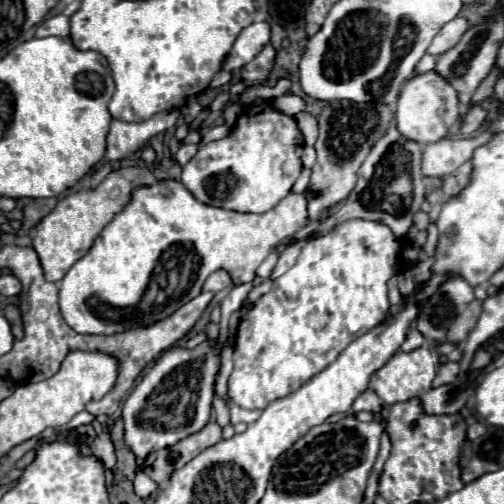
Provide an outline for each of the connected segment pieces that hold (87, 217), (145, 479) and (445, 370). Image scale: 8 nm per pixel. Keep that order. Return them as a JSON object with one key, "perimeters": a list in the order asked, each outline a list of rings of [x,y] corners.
{"perimeters":[[[[124,167],[112,171],[94,191],[78,191],[64,197],[56,209],[36,225],[36,237],[32,239],[46,281],[58,283],[66,275],[66,269],[70,269],[70,265],[74,265],[74,261],[78,261],[78,257],[82,257],[82,253],[94,245],[94,237],[98,237],[98,233],[114,219],[114,215],[118,215],[130,203],[132,191],[136,187],[154,183],[156,177],[146,167]]],[[[140,469],[140,471],[136,473],[136,479],[134,479],[134,491],[136,491],[142,499],[146,499],[146,497],[152,495],[156,489],[158,489],[158,485]]],[[[448,361],[444,363],[440,369],[438,369],[438,377],[434,379],[434,387],[440,387],[440,385],[446,385],[446,383],[452,383],[456,379],[460,371],[460,365],[454,363],[454,361]]]]}

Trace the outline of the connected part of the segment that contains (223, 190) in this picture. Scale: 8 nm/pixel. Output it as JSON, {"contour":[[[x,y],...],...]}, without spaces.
{"contour":[[[256,101],[250,109],[238,115],[238,121],[228,137],[198,149],[198,153],[182,167],[182,183],[198,201],[206,205],[232,209],[240,213],[266,213],[290,193],[292,185],[300,177],[302,149],[304,149],[304,141],[296,119],[284,115],[266,101]]]}

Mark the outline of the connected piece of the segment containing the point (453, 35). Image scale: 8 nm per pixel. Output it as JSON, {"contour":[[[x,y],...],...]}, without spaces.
{"contour":[[[462,17],[452,19],[452,21],[446,23],[446,25],[440,29],[440,33],[434,37],[432,45],[428,47],[428,53],[434,55],[434,57],[446,53],[448,49],[452,49],[452,47],[462,39],[462,35],[466,33],[468,27],[470,27],[470,25],[468,25],[466,19],[462,19]]]}

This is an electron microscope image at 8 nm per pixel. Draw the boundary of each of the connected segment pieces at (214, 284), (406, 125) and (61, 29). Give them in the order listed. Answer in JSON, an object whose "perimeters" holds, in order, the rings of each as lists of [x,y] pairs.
{"perimeters":[[[[216,271],[216,273],[212,273],[212,275],[206,279],[206,283],[204,283],[204,291],[218,293],[218,291],[226,289],[228,285],[232,285],[230,275],[228,275],[226,271]]],[[[436,71],[414,75],[408,79],[400,91],[398,99],[398,109],[396,109],[396,121],[398,121],[398,131],[416,143],[436,143],[444,139],[450,129],[458,123],[460,119],[460,103],[456,97],[454,87]]],[[[54,15],[48,21],[40,23],[36,29],[36,37],[68,37],[70,35],[70,19],[66,15]]]]}

